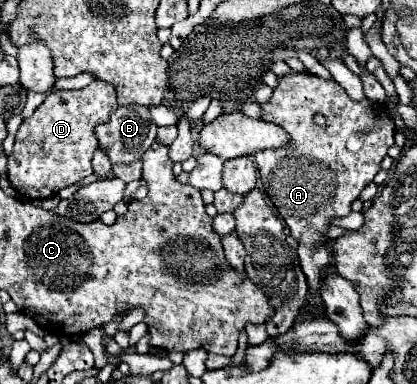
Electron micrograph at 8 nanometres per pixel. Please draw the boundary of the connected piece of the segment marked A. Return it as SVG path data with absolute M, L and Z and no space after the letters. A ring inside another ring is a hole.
M290 72L286 76L278 78L278 86L272 92L270 102L260 104L262 108L262 120L272 122L280 128L284 128L290 136L288 146L282 150L258 150L254 154L254 164L258 168L262 186L266 194L270 196L272 204L276 206L278 214L290 228L290 234L298 240L298 256L300 256L300 266L308 278L308 286L312 294L318 298L320 296L320 284L324 280L324 274L328 274L330 268L330 244L320 244L322 234L330 228L330 220L338 216L348 216L352 212L352 202L360 196L360 192L372 182L372 178L380 170L380 162L386 156L388 148L394 144L394 120L388 108L380 102L364 100L356 102L348 98L346 90L332 82L324 80L320 76L314 76L310 72ZM314 114L322 114L326 118L326 126L318 126L314 122Z

